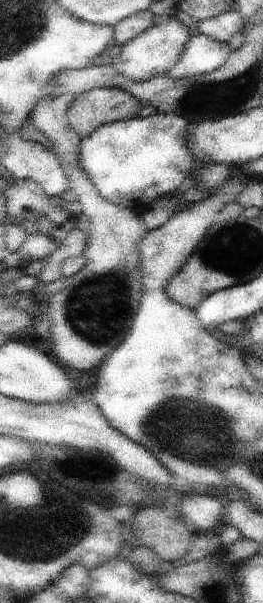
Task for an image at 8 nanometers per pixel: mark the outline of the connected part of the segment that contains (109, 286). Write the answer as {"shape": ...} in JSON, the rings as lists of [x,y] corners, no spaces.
{"shape":[[[73,91],[64,92],[62,96],[47,94],[37,102],[29,117],[32,118],[34,126],[51,141],[53,151],[57,153],[60,166],[68,179],[69,189],[75,191],[76,197],[82,205],[81,212],[90,221],[91,232],[84,251],[85,265],[75,275],[67,278],[64,289],[46,297],[50,305],[50,337],[53,339],[53,345],[55,345],[55,351],[57,351],[59,359],[65,365],[69,365],[71,369],[89,371],[89,369],[103,364],[109,354],[113,353],[113,349],[125,339],[125,333],[129,331],[129,325],[134,322],[135,314],[142,300],[144,285],[144,267],[140,258],[140,243],[150,231],[140,218],[139,210],[124,208],[103,199],[93,182],[78,164],[82,138],[77,135],[77,132],[68,122],[68,109],[74,98]]]}

